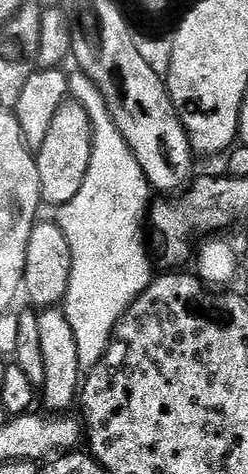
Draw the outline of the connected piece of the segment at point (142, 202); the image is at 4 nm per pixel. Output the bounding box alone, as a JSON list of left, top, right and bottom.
[57,70,153,369]

